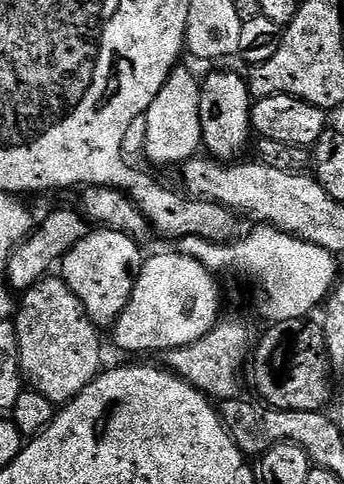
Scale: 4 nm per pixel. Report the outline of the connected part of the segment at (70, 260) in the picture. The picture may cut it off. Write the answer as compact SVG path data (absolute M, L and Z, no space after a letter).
M108 229L90 230L67 252L59 263L60 278L79 297L89 319L99 329L109 329L131 301L131 295L137 284L137 274L141 271L143 254L142 244L129 235Z

